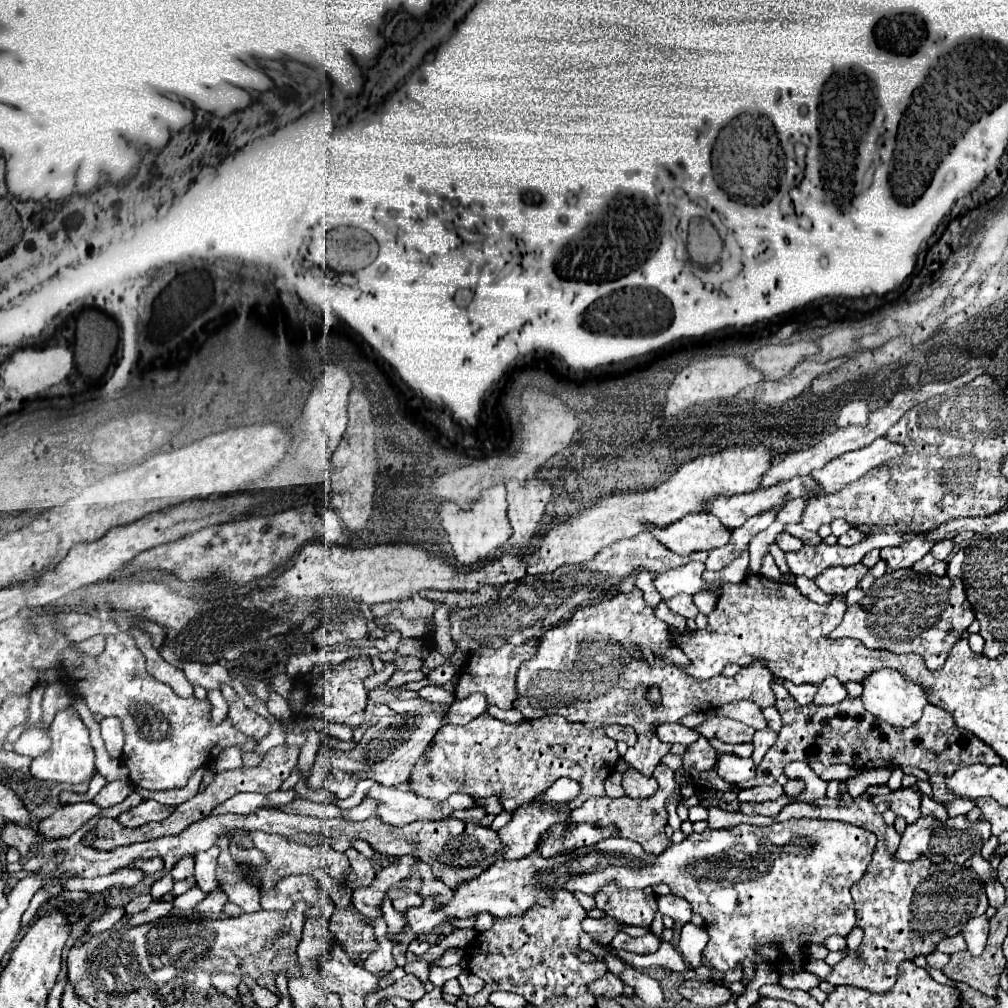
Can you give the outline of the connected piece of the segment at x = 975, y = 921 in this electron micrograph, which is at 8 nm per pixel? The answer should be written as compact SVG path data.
M986 916L980 918L972 918L964 928L962 928L962 936L966 938L968 950L970 954L978 956L984 952L987 938L989 934L989 919Z

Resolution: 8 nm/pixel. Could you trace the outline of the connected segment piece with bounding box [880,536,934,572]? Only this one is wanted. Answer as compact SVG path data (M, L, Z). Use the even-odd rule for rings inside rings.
M914 536L910 542L896 548L882 548L880 558L886 562L886 572L894 572L898 568L912 568L922 556L932 550L934 542L926 542L922 536Z

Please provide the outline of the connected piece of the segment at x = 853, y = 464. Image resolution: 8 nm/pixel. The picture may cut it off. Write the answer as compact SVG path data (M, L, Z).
M886 438L874 440L870 446L854 452L846 452L832 462L828 462L822 470L812 472L814 482L818 484L818 492L834 494L846 484L852 484L854 480L862 478L872 468L884 464L890 458L896 458L904 452L902 444L888 442Z

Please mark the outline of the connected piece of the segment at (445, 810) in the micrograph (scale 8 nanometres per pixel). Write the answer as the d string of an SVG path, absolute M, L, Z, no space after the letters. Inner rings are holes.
M374 784L366 798L372 798L378 802L376 814L392 826L404 826L412 824L416 820L442 820L448 818L456 810L468 810L474 808L474 800L466 794L452 794L444 802L420 798L410 790L404 790L402 786L386 788L380 784Z

